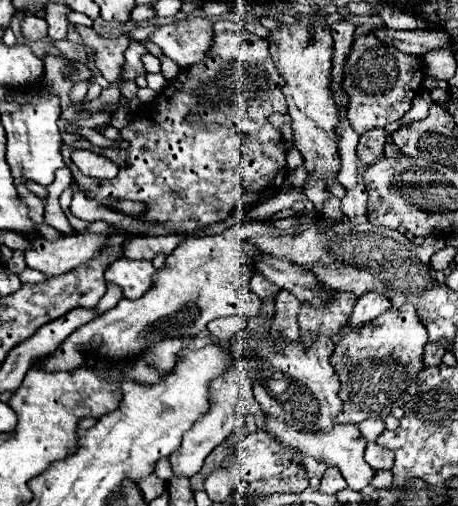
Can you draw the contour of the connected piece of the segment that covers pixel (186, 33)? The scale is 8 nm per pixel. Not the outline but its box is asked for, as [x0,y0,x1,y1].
[149,16,213,68]

